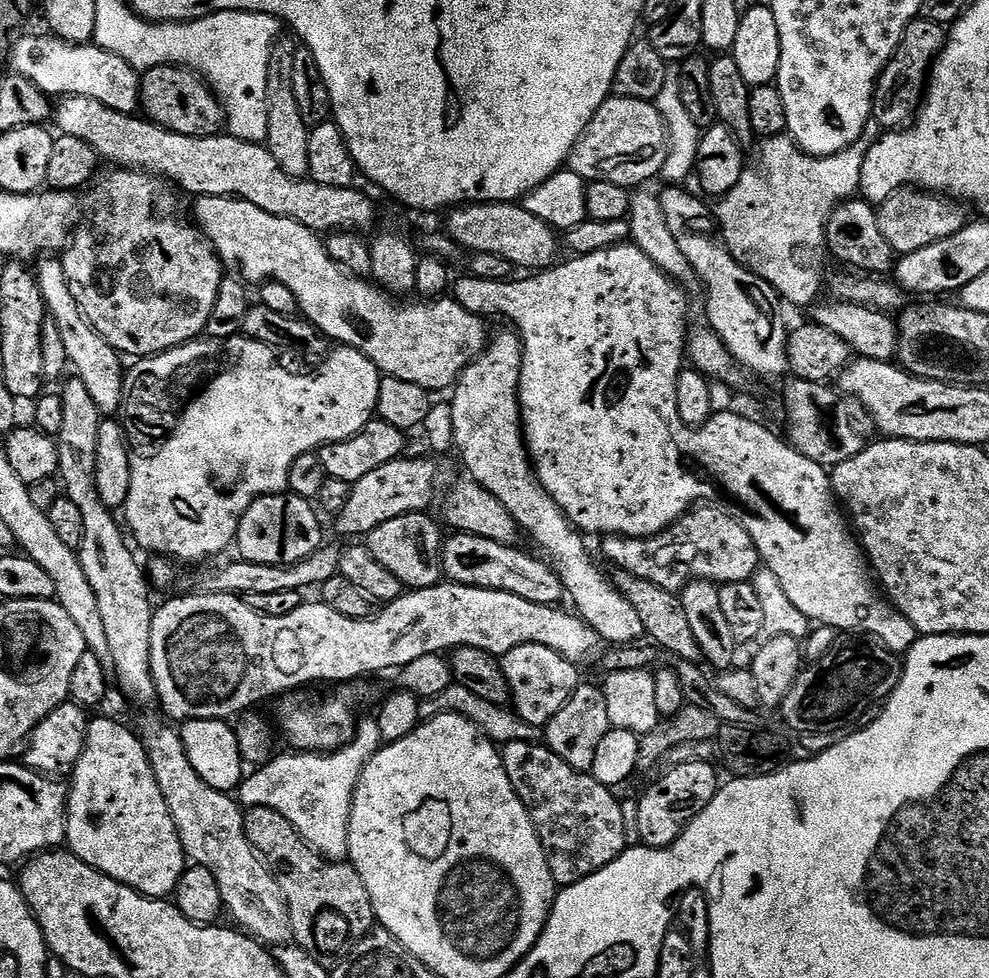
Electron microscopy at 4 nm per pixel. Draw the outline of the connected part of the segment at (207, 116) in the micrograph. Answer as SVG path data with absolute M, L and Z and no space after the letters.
M160 65L145 71L140 76L140 108L143 115L152 123L162 126L167 132L186 134L187 136L214 136L225 127L226 113L224 105L215 92L197 73L174 65Z

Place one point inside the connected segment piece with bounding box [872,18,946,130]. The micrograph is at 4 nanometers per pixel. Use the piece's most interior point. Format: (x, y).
(900, 90)

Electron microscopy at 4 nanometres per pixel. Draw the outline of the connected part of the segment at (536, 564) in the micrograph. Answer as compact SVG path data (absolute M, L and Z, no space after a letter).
M465 534L453 536L453 540L449 544L447 541L442 548L442 572L451 583L518 594L518 598L526 598L526 602L553 606L559 605L560 599L565 599L566 593L560 575L547 559L519 552L519 547L500 545L484 537Z

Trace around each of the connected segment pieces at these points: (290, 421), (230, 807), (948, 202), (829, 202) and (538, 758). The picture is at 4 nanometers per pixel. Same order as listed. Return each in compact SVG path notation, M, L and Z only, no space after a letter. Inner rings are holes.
M237 334L223 341L222 348L228 355L228 364L224 360L219 360L220 352L216 348L210 349L209 360L204 360L200 364L200 359L204 356L204 348L200 343L199 339L194 339L188 344L183 344L180 349L172 348L166 355L137 359L133 363L136 365L127 369L124 378L124 397L118 413L118 419L124 426L124 434L128 437L128 453L130 454L130 494L122 509L122 516L124 515L128 519L128 524L126 522L127 531L130 533L131 539L133 541L136 539L146 551L156 552L152 554L160 558L171 558L176 562L179 560L204 560L207 556L216 556L219 552L226 551L228 547L231 549L240 519L246 514L246 510L258 496L270 496L285 491L283 488L288 484L288 475L291 474L292 467L295 466L299 456L304 456L307 452L312 451L315 453L325 444L342 442L351 436L357 436L368 425L369 420L374 416L373 409L378 402L379 386L382 379L382 373L374 366L374 362L354 348L341 347L336 361L334 361L334 356L331 363L321 367L315 373L317 376L295 376L294 373L287 372L276 361L276 353L278 352L275 347L264 344L260 340L252 340L246 335ZM179 356L184 361L168 376L168 359L176 360Z
M160 720L146 721L138 728L138 735L144 741L144 753L166 798L166 806L172 811L185 857L193 865L208 867L213 872L227 915L232 915L249 937L268 946L287 945L292 940L288 904L276 877L246 838L242 808L232 801L229 793L214 790L198 778L194 766L190 766L190 758L186 758L179 731ZM263 887L268 888L273 897L266 898L261 891Z
M908 186L878 205L878 230L886 234L886 242L890 242L897 254L922 250L922 246L930 246L930 242L938 242L942 238L950 238L950 234L958 234L958 230L962 230L966 223L963 210L965 211L951 198L945 199L935 192Z
M787 134L767 137L761 144L764 145L760 148L760 165L757 168L752 168L752 166L745 167L742 178L734 187L727 189L724 195L719 197L717 204L720 205L717 206L716 212L714 212L715 223L719 225L720 233L724 235L726 246L728 247L727 255L729 257L737 260L745 268L749 268L756 276L762 277L770 286L774 286L776 293L787 301L787 303L789 300L794 307L808 310L821 299L820 272L812 263L816 260L816 251L819 248L823 249L825 247L826 237L828 235L828 216L837 206L836 198L834 198L834 172L832 169L823 166L825 163L821 160L821 157L809 156Z
M519 740L503 745L504 769L510 778L512 788L526 806L532 825L536 827L536 833L548 859L550 874L555 878L557 885L567 886L610 866L610 862L614 862L623 854L626 847L624 812L620 809L620 804L616 801L616 792L611 787L598 783L588 772L574 770L547 746L532 743Z

